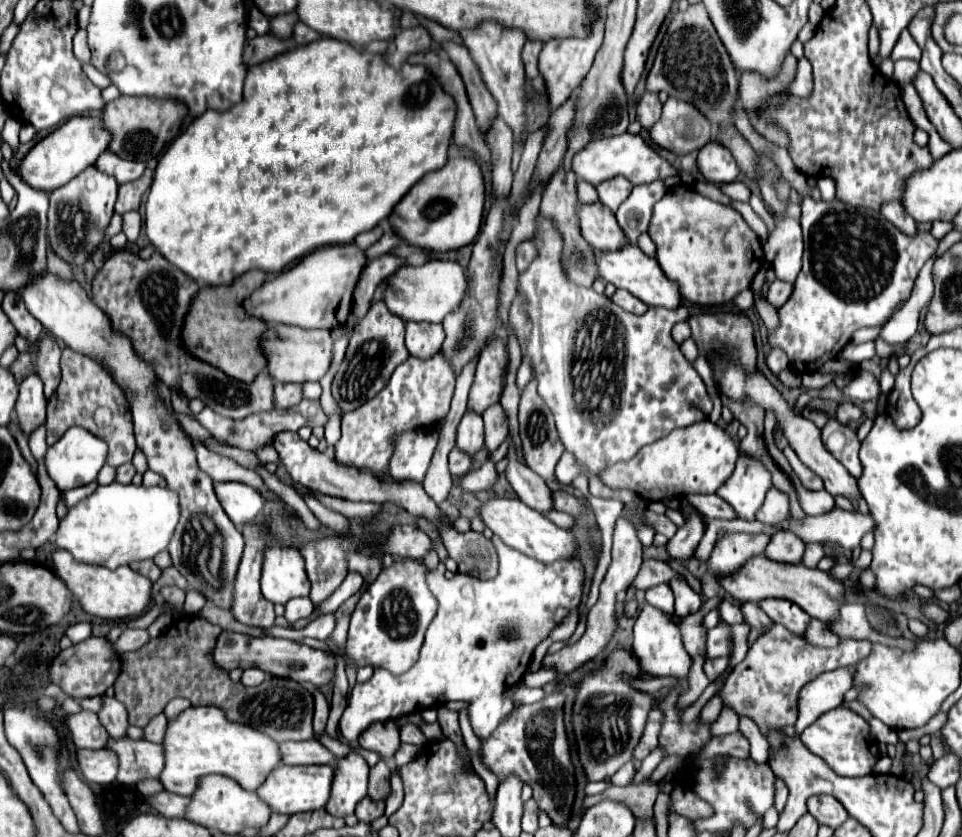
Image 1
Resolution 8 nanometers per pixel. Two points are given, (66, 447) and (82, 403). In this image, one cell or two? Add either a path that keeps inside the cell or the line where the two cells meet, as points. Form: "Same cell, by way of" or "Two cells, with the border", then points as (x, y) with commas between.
Two cells, with the border (48, 446), (58, 442), (69, 428), (80, 426), (91, 432), (93, 436), (97, 436), (98, 439), (107, 443), (108, 456), (106, 457), (106, 463)

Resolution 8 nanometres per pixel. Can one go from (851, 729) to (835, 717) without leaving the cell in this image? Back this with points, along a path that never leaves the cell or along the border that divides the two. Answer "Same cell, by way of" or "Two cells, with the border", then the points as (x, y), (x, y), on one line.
Same cell, by way of (838, 728)

